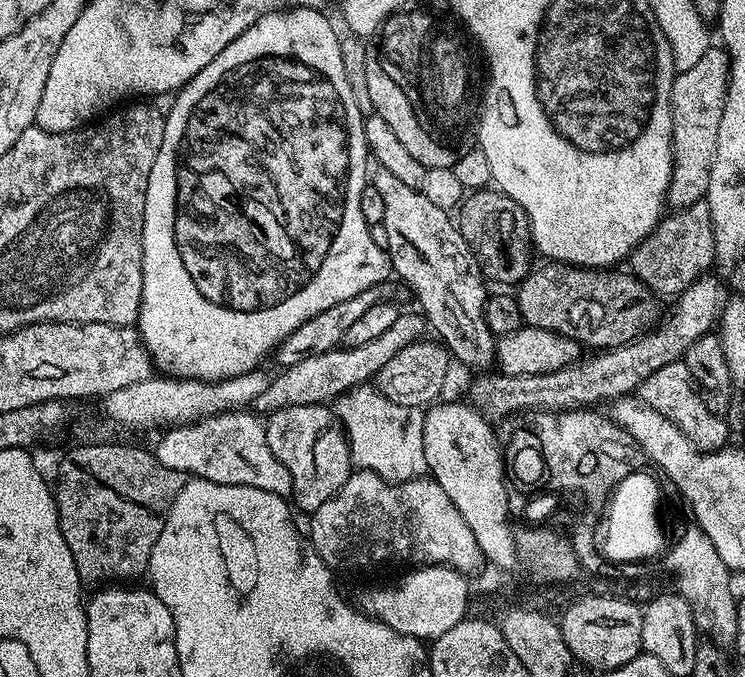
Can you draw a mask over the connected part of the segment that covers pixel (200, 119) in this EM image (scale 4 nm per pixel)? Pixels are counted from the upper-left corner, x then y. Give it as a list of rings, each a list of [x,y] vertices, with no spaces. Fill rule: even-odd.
[[[289,7],[288,12],[281,10],[270,10],[262,18],[258,18],[252,26],[247,28],[230,46],[210,62],[191,80],[189,84],[184,85],[175,93],[176,101],[172,104],[172,109],[167,109],[164,117],[164,133],[162,134],[162,150],[158,150],[158,158],[154,158],[154,166],[150,170],[150,182],[146,190],[146,206],[144,207],[144,229],[142,230],[142,302],[140,303],[140,313],[136,319],[135,327],[140,334],[141,342],[146,346],[146,350],[154,361],[155,367],[161,373],[167,374],[173,378],[182,380],[225,380],[234,378],[238,374],[257,371],[261,367],[260,360],[264,360],[273,355],[278,344],[284,341],[286,334],[290,330],[298,330],[302,322],[314,318],[314,314],[322,314],[334,302],[346,302],[346,298],[354,298],[354,294],[362,294],[362,290],[370,290],[376,284],[385,283],[390,276],[390,263],[387,251],[378,248],[377,243],[371,238],[369,225],[358,222],[358,187],[364,186],[370,180],[370,153],[366,134],[364,133],[364,117],[354,103],[354,94],[350,91],[350,84],[346,82],[346,72],[342,70],[341,51],[338,50],[340,36],[338,32],[332,29],[332,24],[323,16],[323,11],[315,8],[294,8]]]

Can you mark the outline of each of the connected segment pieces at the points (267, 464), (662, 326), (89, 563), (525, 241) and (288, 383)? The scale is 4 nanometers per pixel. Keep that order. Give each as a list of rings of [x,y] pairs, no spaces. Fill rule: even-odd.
[[[223,411],[197,422],[169,427],[164,432],[168,433],[154,447],[154,455],[162,466],[197,480],[209,480],[226,486],[254,486],[270,494],[291,497],[290,470],[274,458],[274,450],[270,450],[270,442],[266,442],[264,425],[265,421],[251,411]]]
[[[705,274],[694,281],[681,296],[675,297],[673,304],[676,305],[669,310],[665,320],[663,317],[647,332],[635,336],[629,344],[585,355],[575,364],[546,374],[480,376],[468,388],[467,403],[481,416],[493,418],[512,416],[515,412],[563,412],[577,406],[600,406],[596,404],[603,400],[611,402],[635,393],[640,384],[654,374],[654,370],[662,370],[662,366],[670,366],[670,362],[683,360],[687,348],[717,327],[726,291],[723,282],[712,275]]]
[[[37,447],[32,452],[32,461],[49,481],[56,480],[54,506],[60,515],[62,538],[66,538],[66,546],[70,546],[70,554],[74,554],[74,566],[78,566],[81,581],[88,581],[88,568],[100,572],[100,576],[96,576],[96,586],[109,583],[104,572],[112,572],[112,582],[132,582],[135,576],[143,577],[148,571],[154,542],[158,542],[158,534],[162,534],[172,504],[148,507],[117,491],[112,484],[104,483],[95,472],[76,460],[71,450],[60,453],[56,448],[44,447]]]
[[[499,190],[469,191],[459,205],[456,223],[464,242],[473,252],[485,281],[492,283],[493,280],[494,283],[500,284],[496,286],[508,286],[504,284],[516,286],[528,275],[534,264],[532,261],[532,256],[534,257],[532,232],[528,228],[528,215],[522,210],[522,206],[518,206],[518,202],[514,202],[505,192]]]
[[[405,311],[388,327],[379,338],[370,342],[362,342],[362,346],[353,348],[341,346],[330,350],[326,354],[314,354],[314,358],[302,358],[302,362],[294,362],[294,366],[278,372],[278,376],[269,379],[266,390],[254,398],[251,407],[260,414],[271,414],[282,410],[286,406],[306,406],[307,404],[328,404],[335,401],[337,396],[371,381],[398,350],[416,343],[426,332],[423,315],[415,316]],[[257,408],[257,409],[256,409]]]

